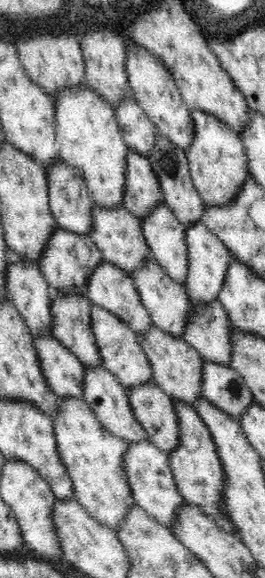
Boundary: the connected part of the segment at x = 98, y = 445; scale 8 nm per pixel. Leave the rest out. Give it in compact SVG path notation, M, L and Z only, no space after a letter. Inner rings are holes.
M61 396L61 412L51 417L53 431L59 447L59 455L73 479L75 500L94 516L101 525L114 531L122 526L129 508L135 505L129 477L123 465L123 456L129 450L129 443L112 435L81 398Z

